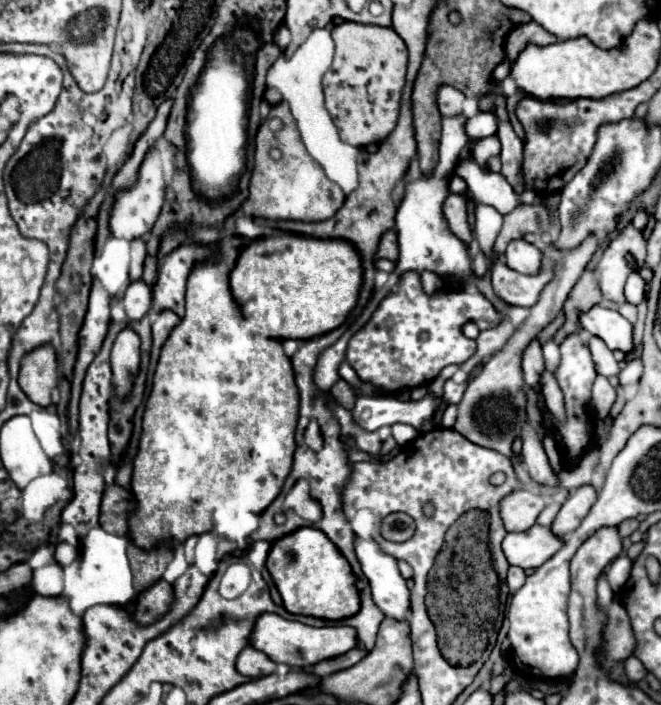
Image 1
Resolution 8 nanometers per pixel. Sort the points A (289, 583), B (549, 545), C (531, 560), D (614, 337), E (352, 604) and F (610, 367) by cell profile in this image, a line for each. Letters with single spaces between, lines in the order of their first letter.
A E
B C
D
F

